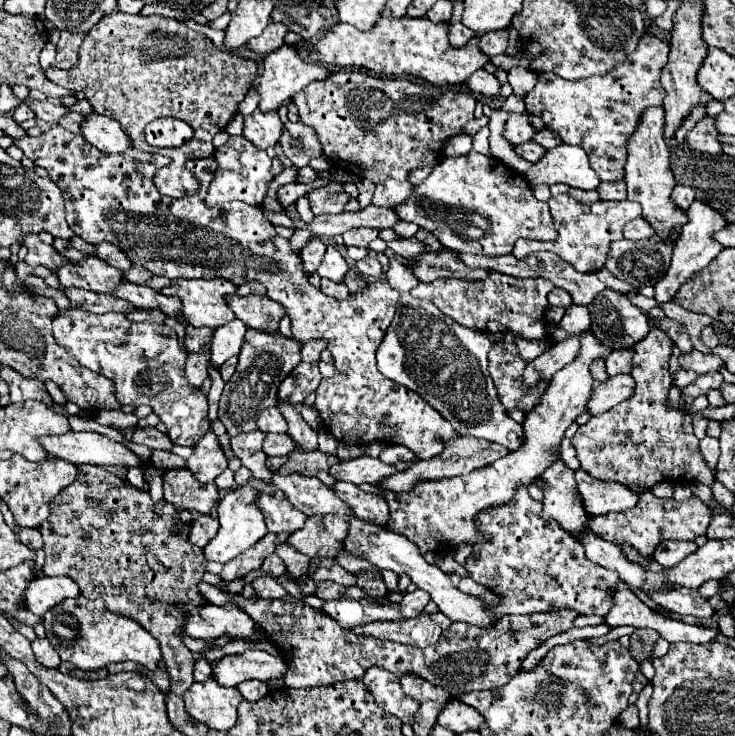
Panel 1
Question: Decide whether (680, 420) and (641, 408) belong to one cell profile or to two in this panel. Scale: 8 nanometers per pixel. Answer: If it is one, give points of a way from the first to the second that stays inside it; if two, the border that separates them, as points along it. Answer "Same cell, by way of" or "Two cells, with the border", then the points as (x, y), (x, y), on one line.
Same cell, by way of (660, 415)

